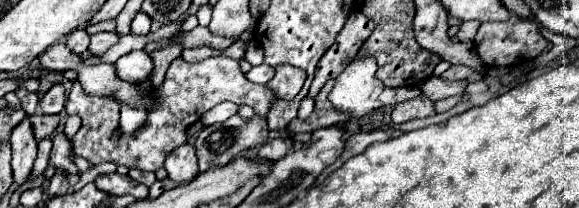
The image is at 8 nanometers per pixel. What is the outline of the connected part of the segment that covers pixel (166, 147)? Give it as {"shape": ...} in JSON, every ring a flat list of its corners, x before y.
{"shape":[[215,56,195,64,185,62,183,58,175,58,165,74,163,84,155,90,155,96,159,104,147,112,145,124,141,124,133,134,115,136,119,128,119,104,107,96,87,96,81,84,73,82,65,110,67,114,77,114,83,120,81,130,73,136,73,152,77,156,83,156,91,164,109,160,119,166,157,172,159,168,163,168,165,156,187,140,187,128,215,104,225,100,239,106,247,104,255,110,257,116,267,118,271,104,277,100,277,94,271,88,249,82,241,72,239,62,227,56]]}

